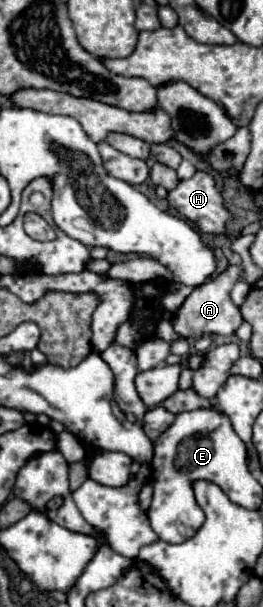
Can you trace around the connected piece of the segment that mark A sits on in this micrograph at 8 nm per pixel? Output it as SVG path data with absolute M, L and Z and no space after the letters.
M228 265L228 269L216 277L210 277L210 281L202 283L200 287L194 287L194 291L186 297L186 301L178 307L176 317L174 317L174 333L178 337L188 339L188 337L202 337L208 333L216 335L234 335L238 327L232 327L232 299L230 291L232 285L240 279L240 265Z

